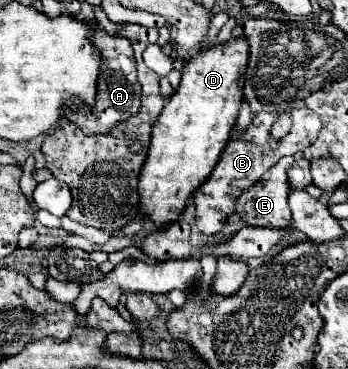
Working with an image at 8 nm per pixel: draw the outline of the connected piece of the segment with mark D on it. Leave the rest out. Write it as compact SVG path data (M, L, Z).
M238 36L236 40L230 40L226 44L216 44L208 48L200 48L184 66L182 80L178 90L170 96L170 102L160 112L154 128L152 128L152 144L148 150L148 158L140 172L138 192L140 192L140 206L142 212L148 214L158 226L166 226L174 222L180 212L184 210L186 202L190 200L194 188L210 176L214 164L218 162L218 156L222 154L222 148L226 146L230 132L236 124L238 112L242 108L242 88L244 88L244 74L246 64L250 56L250 44L244 36Z

